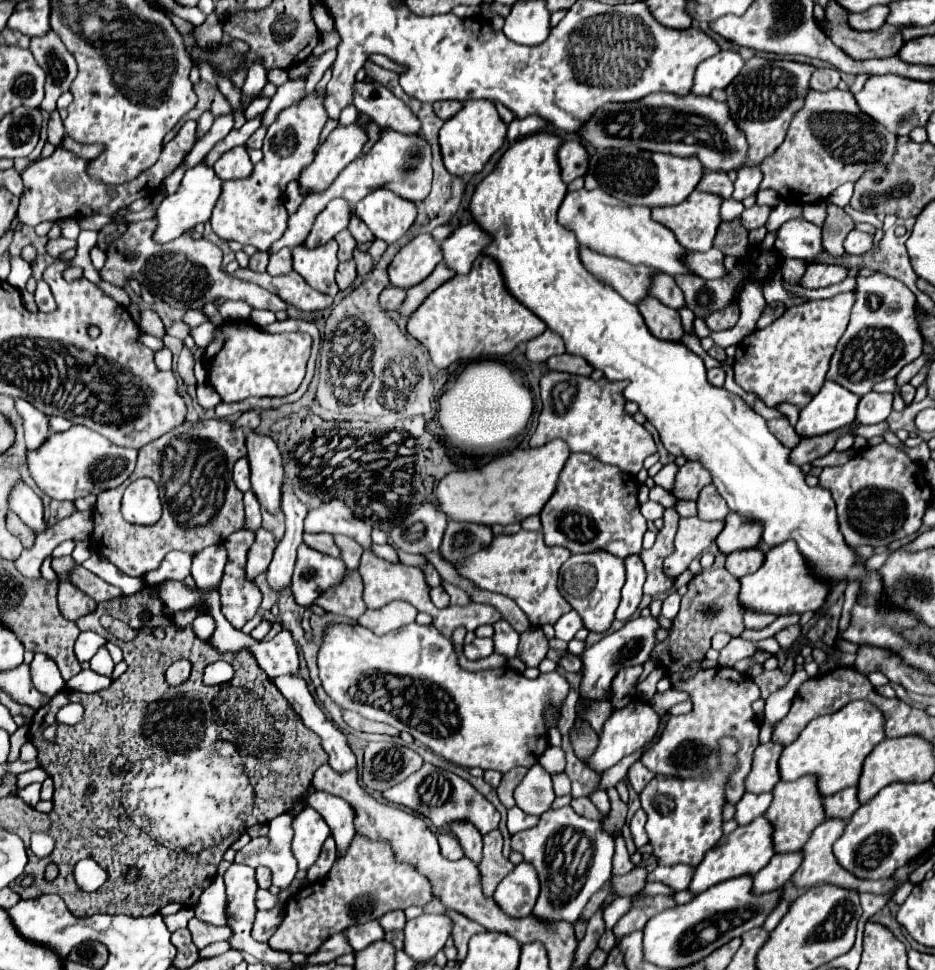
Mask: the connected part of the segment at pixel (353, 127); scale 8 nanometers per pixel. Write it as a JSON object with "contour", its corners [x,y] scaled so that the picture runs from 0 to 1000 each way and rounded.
{"contour":[[[385,124],[372,130],[359,130],[353,140],[340,151],[336,167],[325,173],[319,188],[323,198],[344,198],[376,165],[387,159],[391,136]]]}

